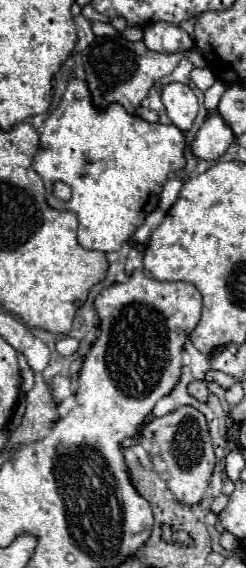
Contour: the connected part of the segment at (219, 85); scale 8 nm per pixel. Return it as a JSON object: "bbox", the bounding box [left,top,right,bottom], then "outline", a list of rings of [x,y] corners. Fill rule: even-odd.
{"bbox":[205,81,227,115],"outline":[[[215,81],[215,85],[205,91],[205,109],[207,109],[207,115],[211,115],[217,109],[217,103],[219,103],[219,99],[221,99],[225,89],[227,89],[227,85],[223,81]]]}

